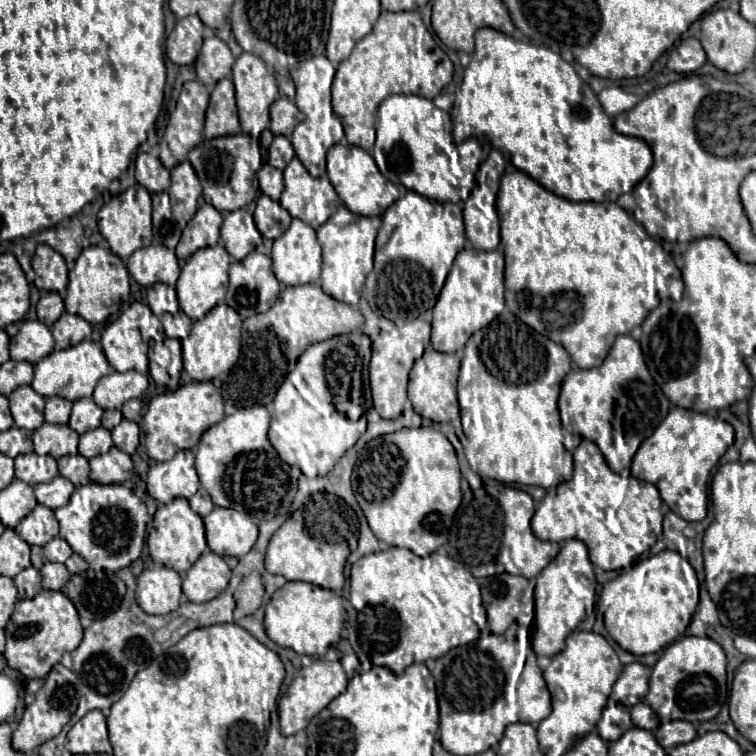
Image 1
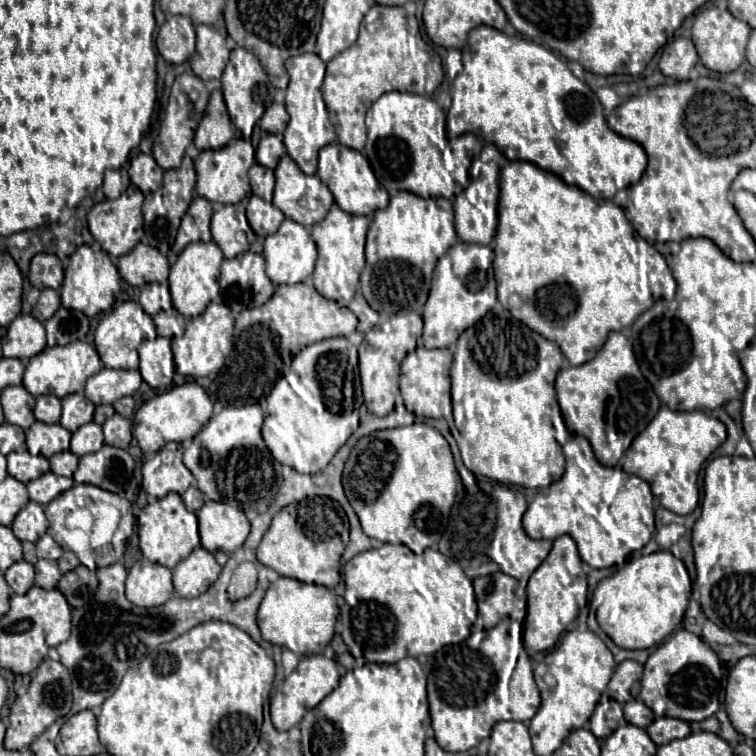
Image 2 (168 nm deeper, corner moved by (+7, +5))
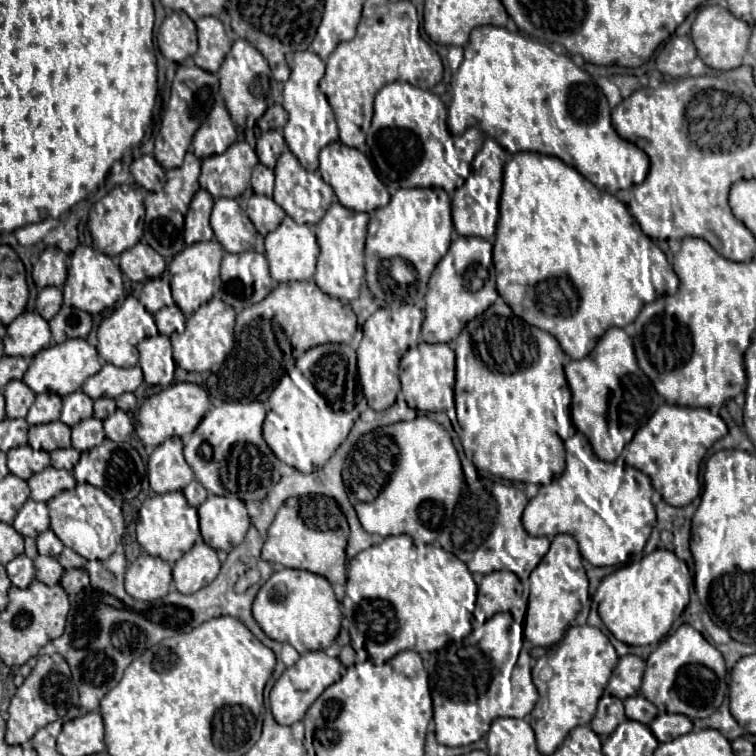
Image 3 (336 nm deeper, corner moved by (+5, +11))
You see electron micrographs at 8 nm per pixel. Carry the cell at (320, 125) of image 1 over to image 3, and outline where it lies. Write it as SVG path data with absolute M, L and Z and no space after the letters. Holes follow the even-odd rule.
M305 50L289 54L287 64L291 68L291 76L283 88L283 108L289 114L289 120L285 124L285 142L301 166L307 168L307 172L315 172L319 166L319 150L339 138L333 110L325 100L325 94L319 90L319 80L325 74L325 62L313 50Z

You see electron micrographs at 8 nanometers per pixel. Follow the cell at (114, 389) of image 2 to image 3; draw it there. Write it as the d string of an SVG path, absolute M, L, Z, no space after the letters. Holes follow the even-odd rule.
M105 364L95 376L87 378L83 384L83 392L97 400L101 396L117 398L125 392L135 392L143 382L143 372L139 366L131 368L117 368L113 364Z

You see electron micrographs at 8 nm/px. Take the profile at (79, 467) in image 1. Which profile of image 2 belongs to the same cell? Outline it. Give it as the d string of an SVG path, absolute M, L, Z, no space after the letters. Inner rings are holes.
M61 452L61 454L55 454L55 456L49 458L49 460L51 460L51 472L53 472L53 474L71 478L73 472L77 470L79 456L75 456L73 452Z

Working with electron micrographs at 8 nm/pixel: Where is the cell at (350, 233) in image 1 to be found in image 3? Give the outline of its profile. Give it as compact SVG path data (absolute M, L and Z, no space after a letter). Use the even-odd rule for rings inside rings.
M333 202L331 208L327 210L327 214L319 220L319 224L313 226L313 228L317 228L315 234L317 234L319 248L321 248L321 254L317 260L315 282L331 298L351 302L359 296L359 288L361 288L363 278L365 278L363 250L365 250L367 222L369 222L367 214L349 210L349 208L341 206L339 202Z

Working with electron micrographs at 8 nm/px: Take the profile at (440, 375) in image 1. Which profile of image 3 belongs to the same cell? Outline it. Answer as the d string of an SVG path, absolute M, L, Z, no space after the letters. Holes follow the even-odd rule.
M421 342L409 348L401 358L401 386L405 400L411 408L421 412L447 412L453 408L453 386L455 386L455 352L447 344Z

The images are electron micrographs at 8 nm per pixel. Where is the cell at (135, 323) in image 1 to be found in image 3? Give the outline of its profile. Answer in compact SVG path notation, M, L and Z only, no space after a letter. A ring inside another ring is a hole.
M129 296L119 308L113 310L111 316L107 316L97 330L97 352L99 356L113 364L113 366L135 366L139 362L139 352L137 352L137 344L147 338L147 336L157 336L157 326L153 322L153 314L149 314L137 298Z

